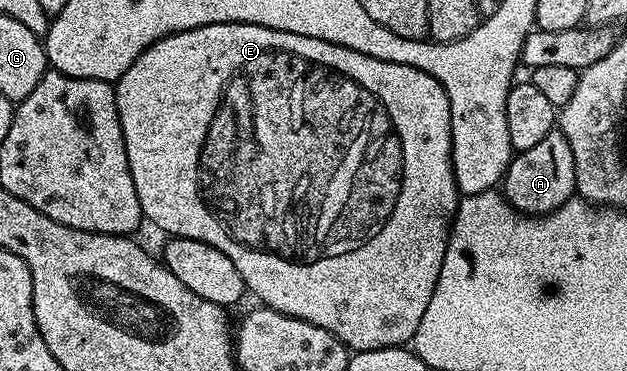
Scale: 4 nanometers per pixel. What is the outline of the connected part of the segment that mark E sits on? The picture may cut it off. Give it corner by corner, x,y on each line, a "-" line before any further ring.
216,23
156,39
133,62
131,69
127,69
127,73
123,73
123,77
117,80
115,90
119,121
123,129
123,141
127,149
127,161
131,169
131,177
135,181
135,193
139,193
141,214
148,222
150,219
159,230
166,231
166,236
203,241
207,245
219,249
219,253
227,253
227,257
231,257
232,263
235,264
235,269
239,269
239,277
243,277
246,288
252,294
254,291
261,298
258,300
264,306
275,309
284,315
307,321
311,325
319,325
319,329
327,329
327,333
335,333
335,337
339,337
339,341
343,341
350,352
399,347
412,340
415,329
419,329
419,321
423,321
423,313
427,310
428,303
431,302
431,293
435,293
435,281
439,281
439,269
443,269
443,257
447,253
449,228
453,226
453,214
457,211
459,202
457,182
453,176
453,154
451,153
451,105
447,93
438,79
411,65
383,61
379,57
367,57
367,53
359,53
355,49
347,49
343,45
335,45
315,37
267,29
263,25
255,25
254,23

